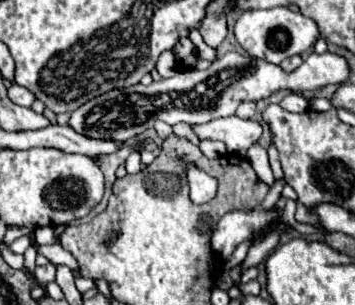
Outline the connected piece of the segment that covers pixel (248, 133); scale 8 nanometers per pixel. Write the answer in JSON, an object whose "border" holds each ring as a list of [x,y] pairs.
{"border":[[[235,115],[227,119],[215,119],[205,125],[195,125],[195,133],[207,139],[223,141],[229,149],[229,153],[245,155],[251,143],[257,143],[263,135],[263,125],[253,119],[239,119]]]}

